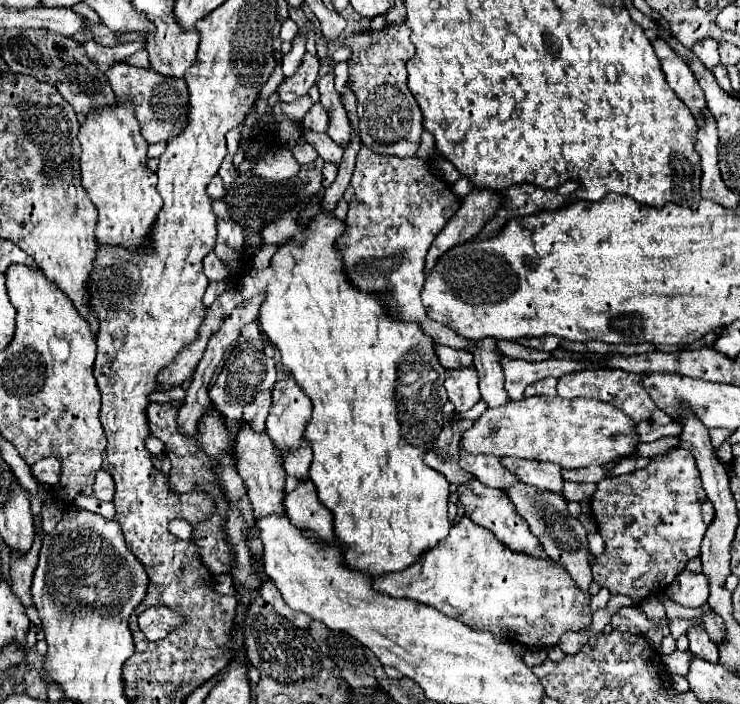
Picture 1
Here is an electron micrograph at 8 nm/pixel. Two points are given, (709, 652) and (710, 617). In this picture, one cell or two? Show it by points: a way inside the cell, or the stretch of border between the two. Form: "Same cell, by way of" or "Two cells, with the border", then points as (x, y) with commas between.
Two cells, with the border (701, 622), (704, 624), (704, 629), (707, 631), (708, 637), (718, 647)

